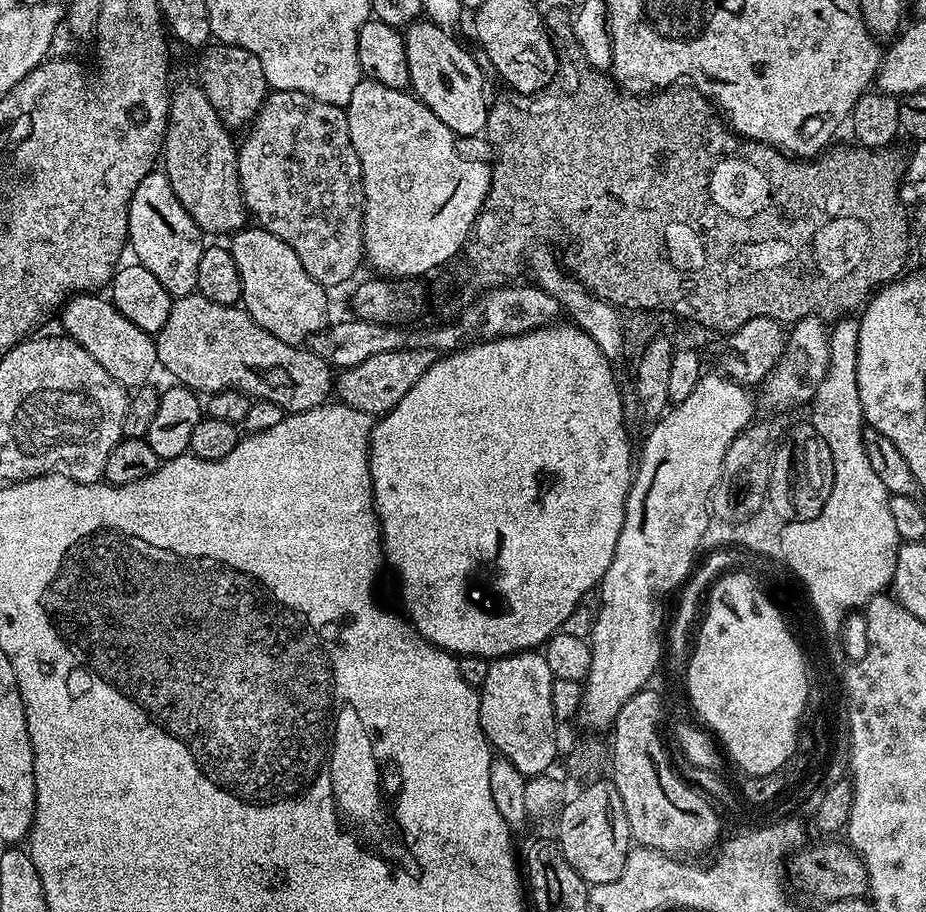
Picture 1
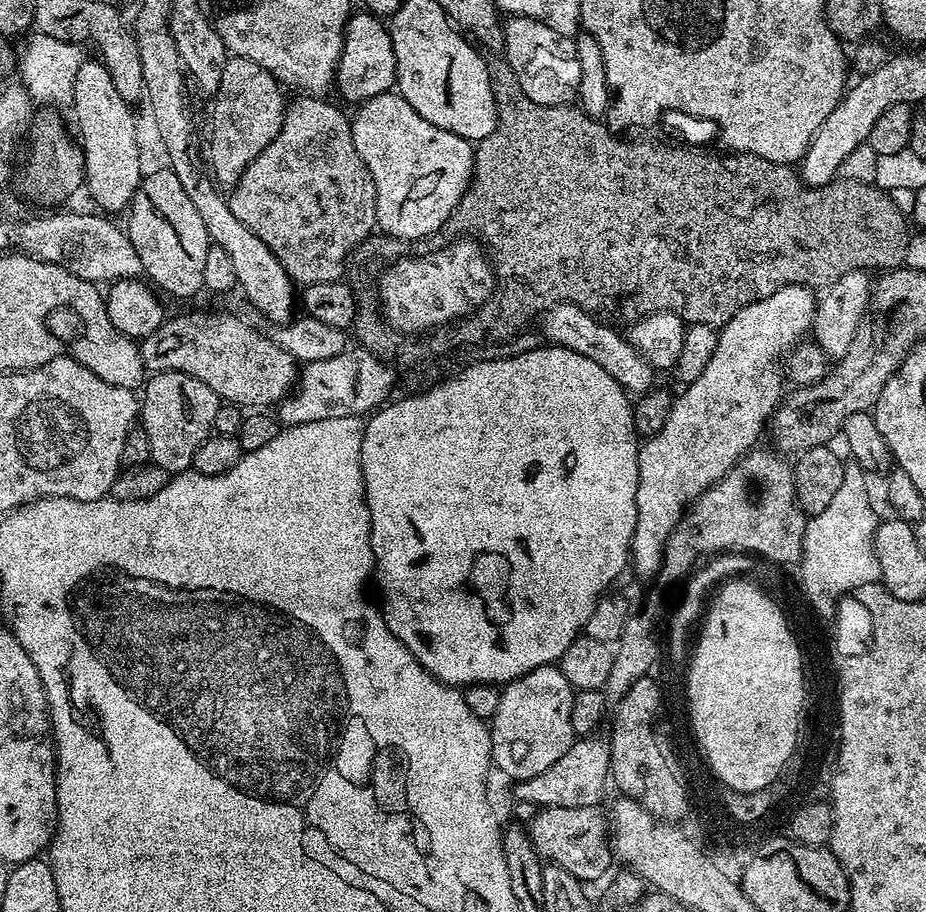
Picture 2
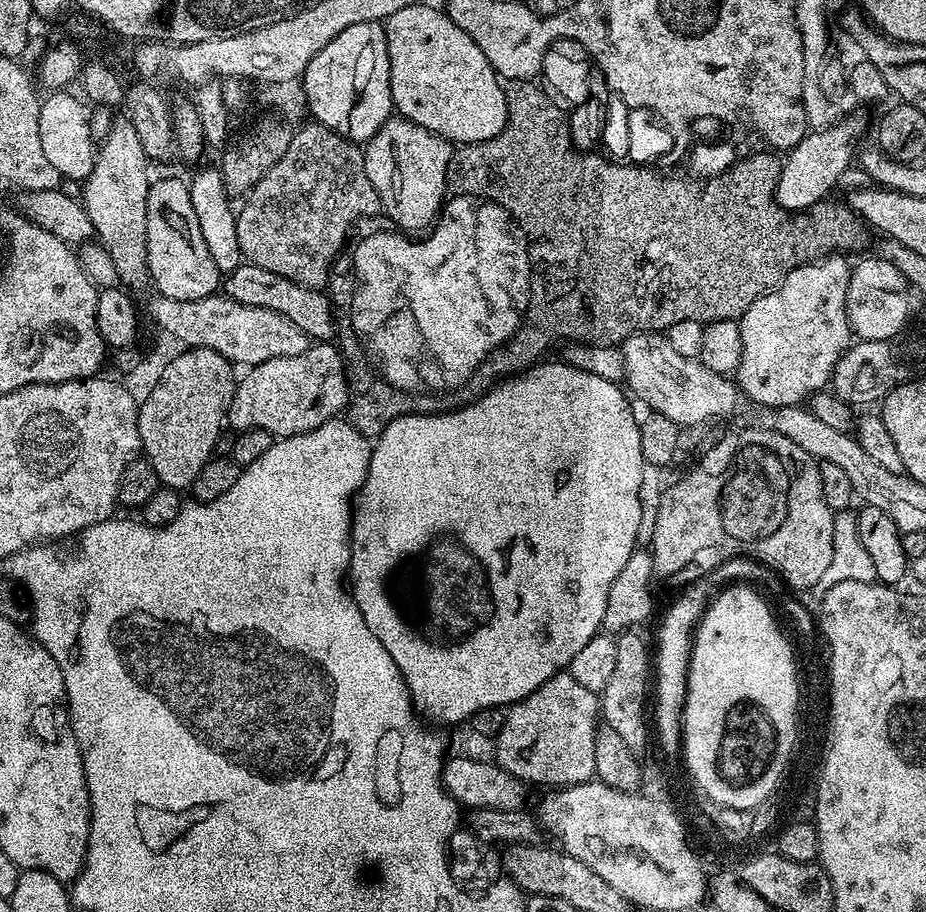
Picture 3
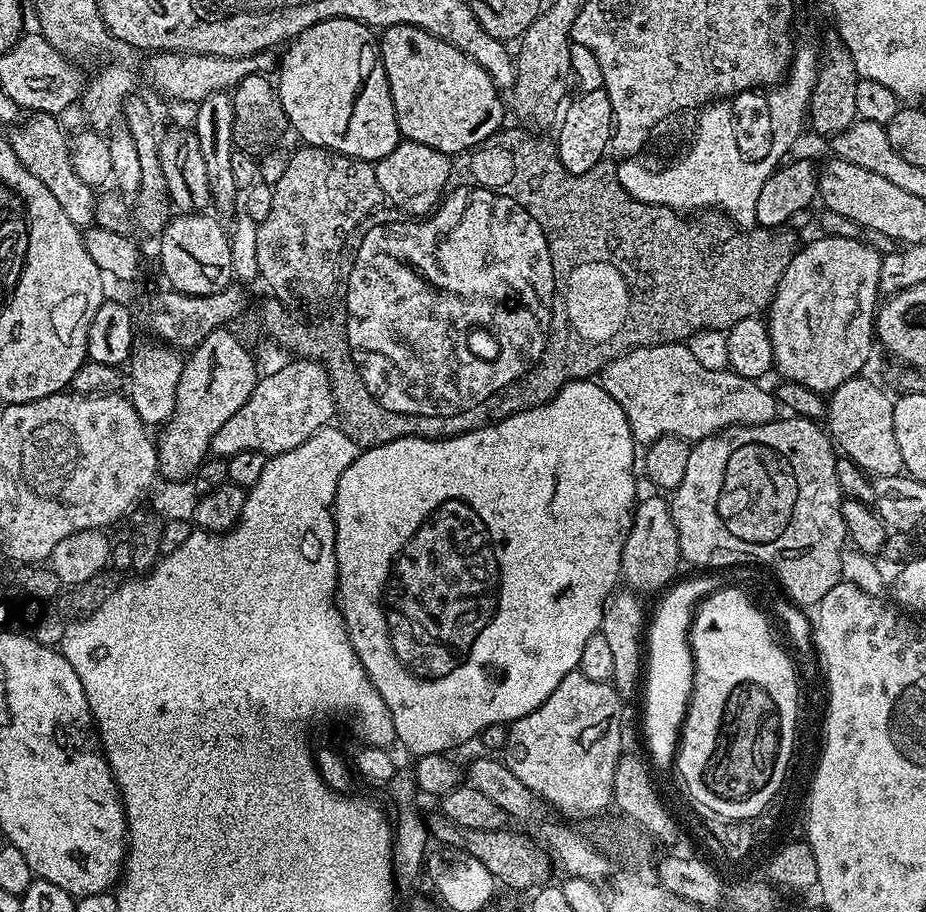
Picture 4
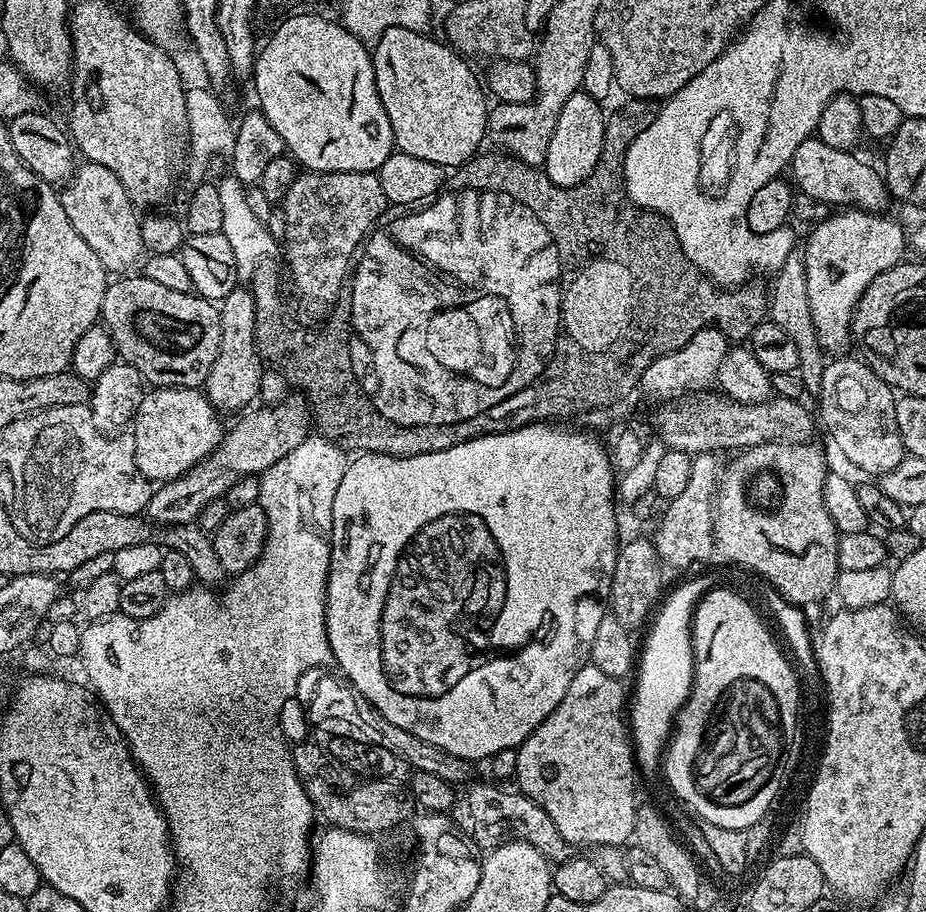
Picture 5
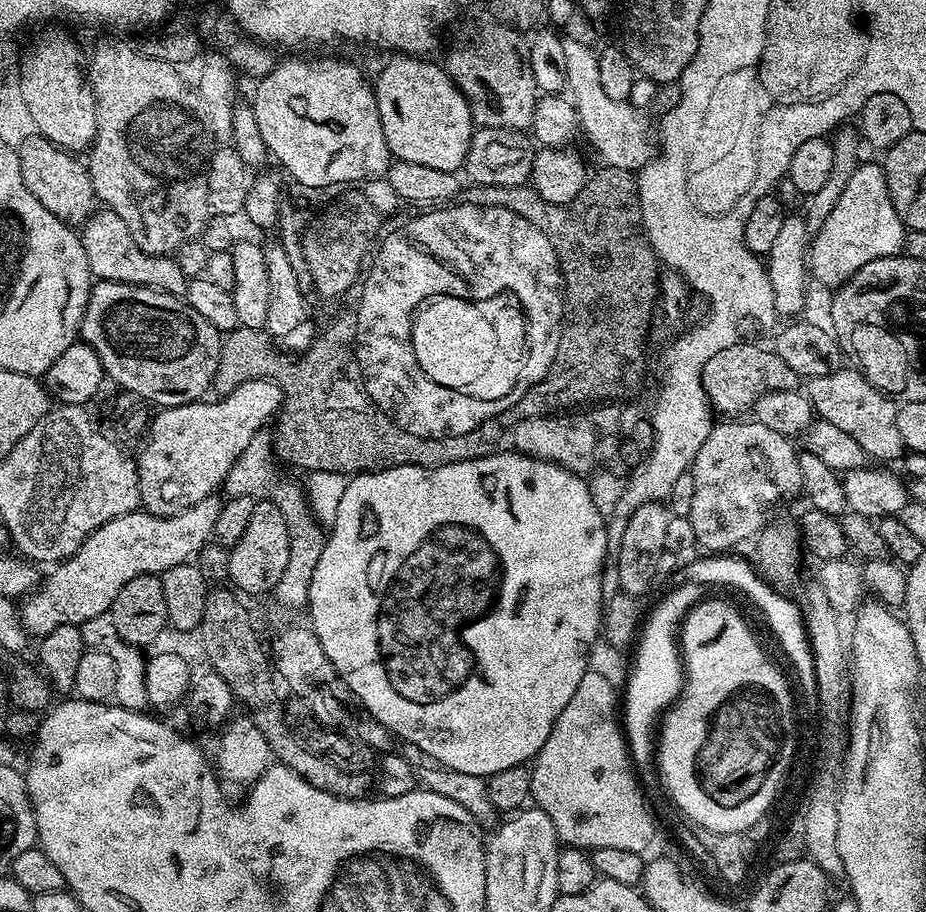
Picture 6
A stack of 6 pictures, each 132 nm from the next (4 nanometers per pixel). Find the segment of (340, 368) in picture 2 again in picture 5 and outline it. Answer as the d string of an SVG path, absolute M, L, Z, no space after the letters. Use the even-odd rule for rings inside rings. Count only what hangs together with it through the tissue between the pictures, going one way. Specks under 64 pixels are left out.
M288 394L276 404L245 411L239 417L241 420L225 431L220 445L204 460L197 462L176 480L163 481L153 491L146 509L148 520L157 525L191 524L199 521L199 516L205 515L208 504L227 497L230 486L234 486L238 478L260 476L267 468L274 466L278 458L286 458L286 454L294 450L294 446L302 446L302 442L310 435L314 421L309 401L303 395L296 395L298 396Z

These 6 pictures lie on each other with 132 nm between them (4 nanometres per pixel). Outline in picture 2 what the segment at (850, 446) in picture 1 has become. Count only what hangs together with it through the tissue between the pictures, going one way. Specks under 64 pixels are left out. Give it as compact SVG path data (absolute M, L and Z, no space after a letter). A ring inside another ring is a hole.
M855 462L844 465L842 486L834 493L830 506L813 516L808 530L808 539L804 541L804 553L800 555L800 584L804 587L803 599L811 605L817 617L835 617L837 600L846 595L855 593L856 589L874 584L880 580L880 560L874 550L874 534L878 523L878 515L872 509L872 496L868 493L868 480L863 468Z

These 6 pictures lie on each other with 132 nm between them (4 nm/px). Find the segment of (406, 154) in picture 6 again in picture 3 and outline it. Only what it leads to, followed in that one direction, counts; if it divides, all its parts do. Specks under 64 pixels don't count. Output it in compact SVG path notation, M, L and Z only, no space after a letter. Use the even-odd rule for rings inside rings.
M417 2L414 6L398 10L398 14L390 14L383 21L390 58L392 107L403 119L430 130L456 146L494 138L508 121L505 85L490 66L490 62L486 62L486 54L478 50L474 38L470 38L470 34L466 34L462 26L451 20L447 11L437 8Z

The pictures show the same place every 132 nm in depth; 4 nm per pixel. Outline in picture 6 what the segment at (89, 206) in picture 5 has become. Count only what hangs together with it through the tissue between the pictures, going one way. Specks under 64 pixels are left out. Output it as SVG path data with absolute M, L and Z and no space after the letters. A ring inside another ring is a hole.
M109 208L93 211L78 232L86 250L86 262L96 280L113 280L119 284L142 284L145 288L159 288L172 296L183 297L186 291L186 277L171 255L151 256L134 242L134 234Z

